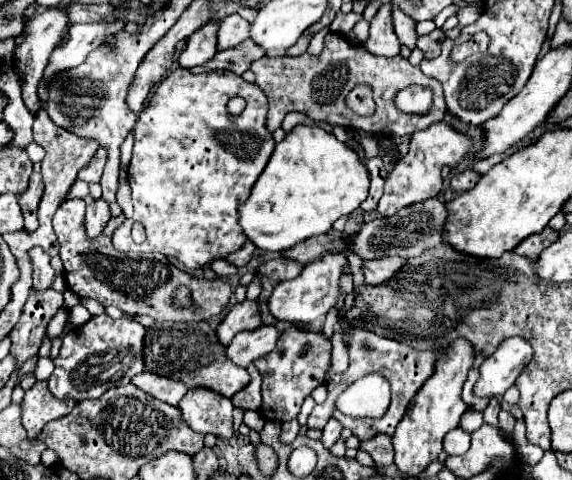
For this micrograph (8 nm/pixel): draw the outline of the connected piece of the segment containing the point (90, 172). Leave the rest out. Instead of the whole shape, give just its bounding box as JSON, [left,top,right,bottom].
[78,149,106,183]

